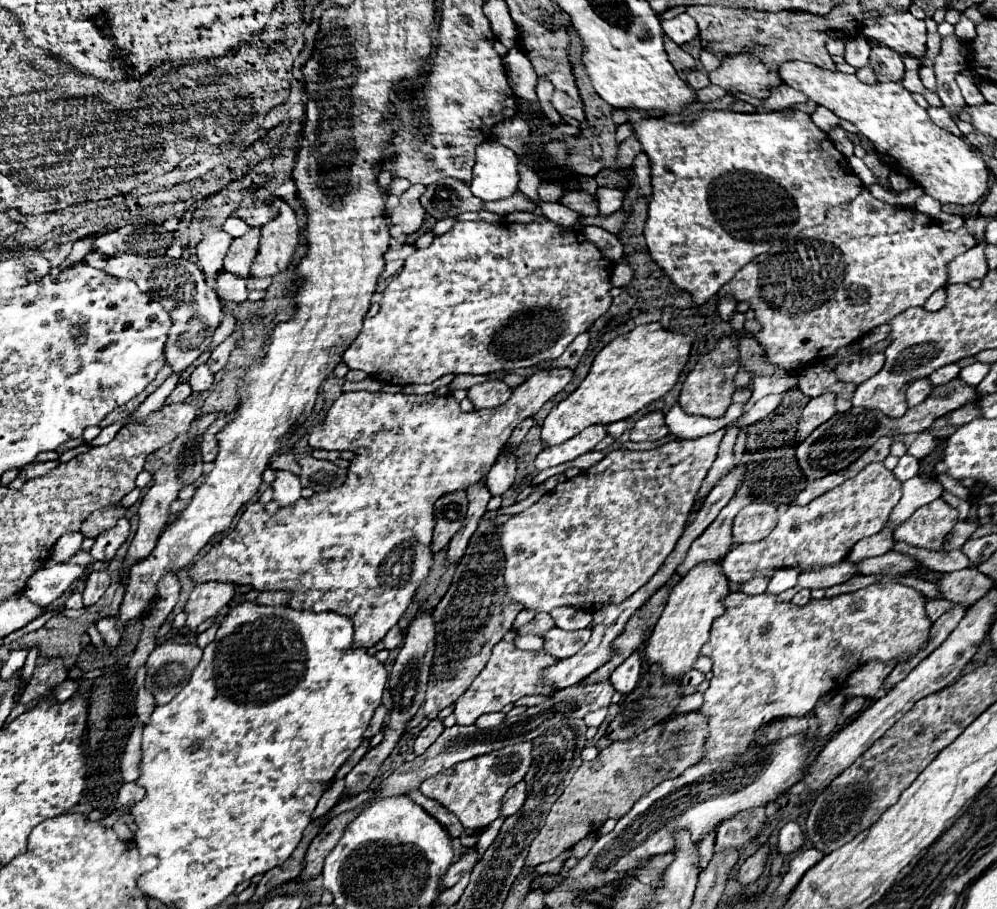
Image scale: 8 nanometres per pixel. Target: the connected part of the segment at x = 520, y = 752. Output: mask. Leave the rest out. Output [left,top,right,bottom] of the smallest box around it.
[419,742,531,830]

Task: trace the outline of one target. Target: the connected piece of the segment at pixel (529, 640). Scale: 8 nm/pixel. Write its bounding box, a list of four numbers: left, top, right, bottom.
[515,636,543,652]

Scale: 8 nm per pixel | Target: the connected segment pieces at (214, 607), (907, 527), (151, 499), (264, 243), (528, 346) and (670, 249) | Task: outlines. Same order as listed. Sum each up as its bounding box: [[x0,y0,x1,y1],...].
[[183,582,239,628],[893,498,959,552],[123,412,217,570],[249,196,299,276],[343,222,613,386],[629,110,865,304]]

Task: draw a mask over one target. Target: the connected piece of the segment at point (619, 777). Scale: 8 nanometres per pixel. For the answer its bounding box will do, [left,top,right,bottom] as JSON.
[525,714,707,868]

